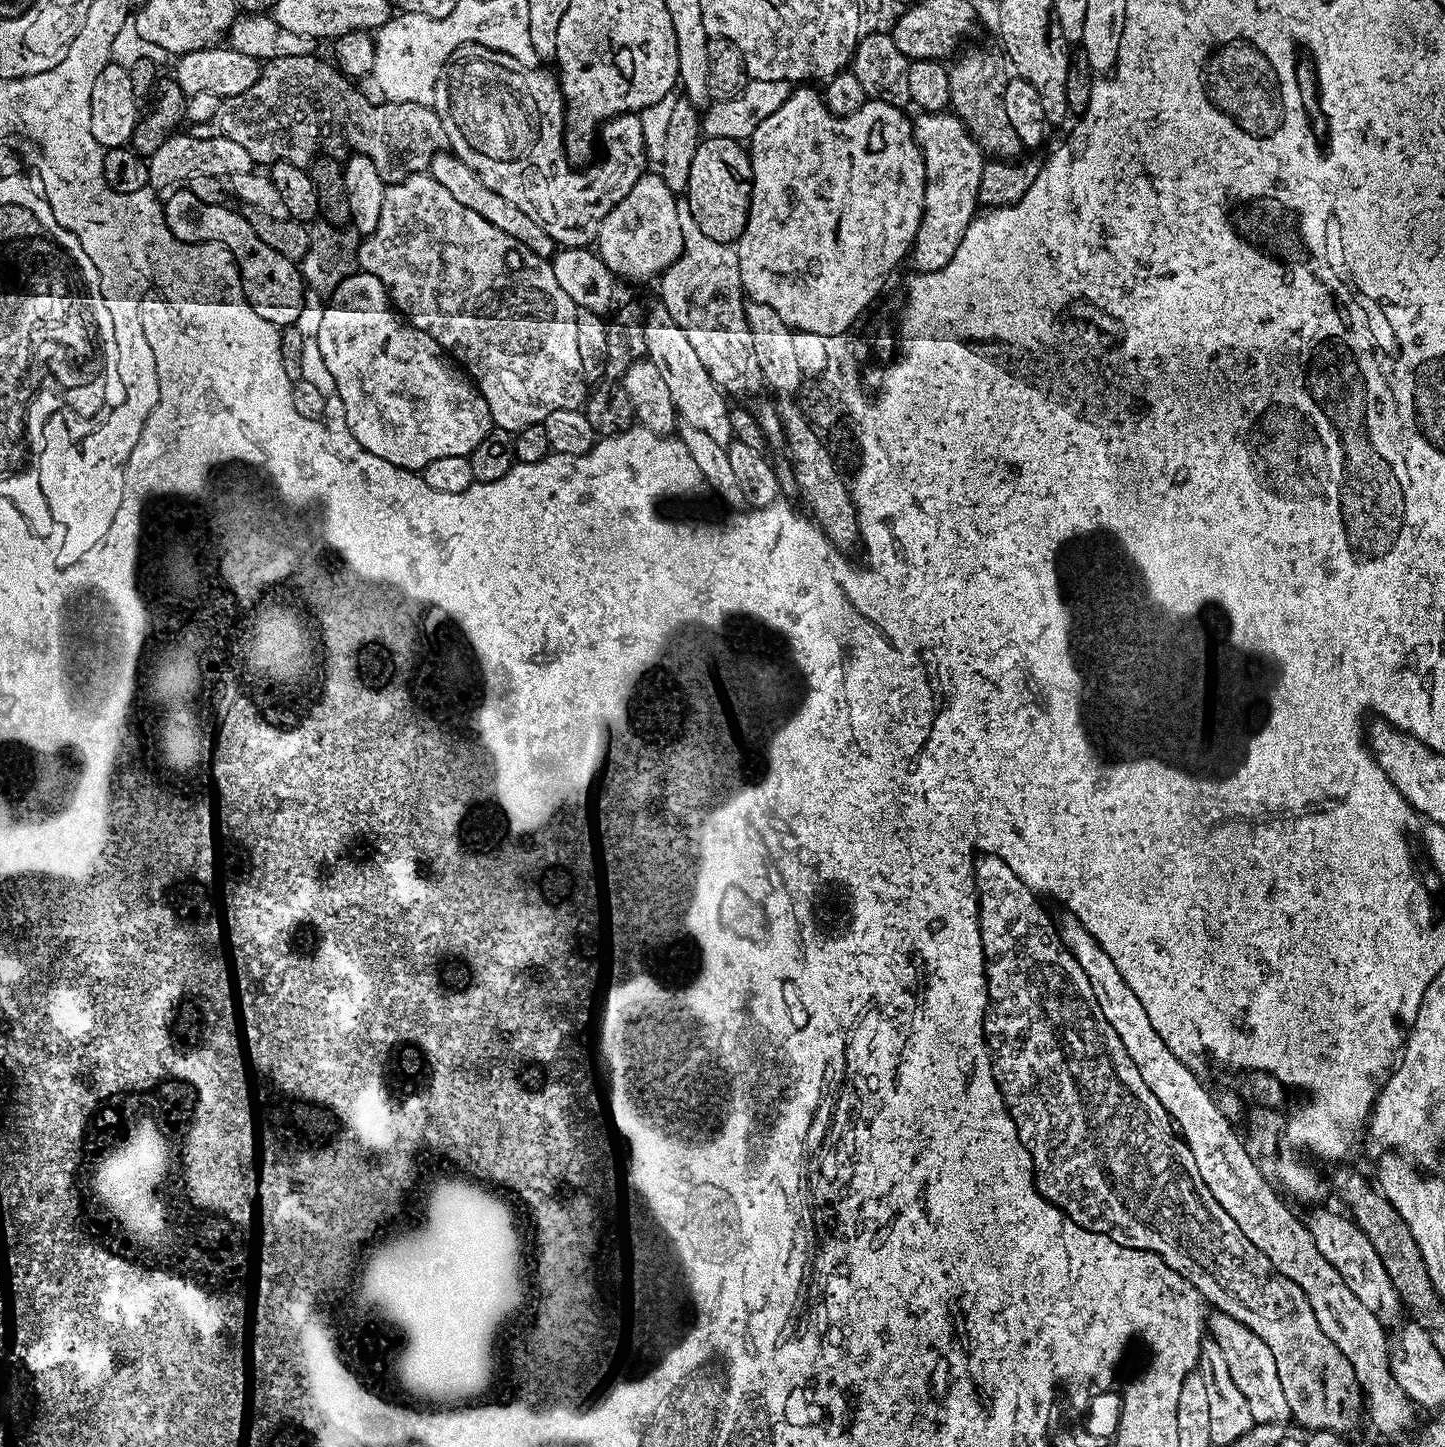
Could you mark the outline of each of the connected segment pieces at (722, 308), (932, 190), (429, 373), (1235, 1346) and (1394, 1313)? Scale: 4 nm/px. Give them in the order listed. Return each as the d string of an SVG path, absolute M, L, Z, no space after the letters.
M686 202L677 203L678 226L682 226L684 249L682 254L659 277L660 296L663 308L670 318L682 326L683 333L690 341L692 336L748 336L750 326L746 322L746 293L740 280L740 267L735 247L722 242L714 242L714 238L706 238L702 230L698 230L698 222L694 222L694 214L690 214L690 206Z
M947 110L943 112L923 112L921 111L915 119L912 120L912 133L916 135L918 146L924 155L924 165L926 166L926 186L924 187L924 213L922 214L922 222L918 226L918 234L912 243L912 251L910 253L910 264L916 267L917 273L933 272L934 270L942 270L942 266L946 266L950 262L950 258L954 258L954 254L958 250L958 246L962 242L962 238L966 234L966 230L970 226L970 222L976 219L978 215L978 205L980 199L978 198L978 182L982 182L982 170L986 163L986 157L982 149L978 146L978 142L968 133L968 128L960 119L956 117L956 113Z
M357 271L355 274L349 274L341 284L335 285L331 290L333 291L332 301L329 299L325 303L322 326L318 326L318 350L322 350L322 358L334 378L336 394L342 398L343 405L346 406L346 421L349 422L350 430L353 431L354 438L361 444L363 451L367 455L377 456L390 462L396 468L406 468L414 473L419 473L426 466L430 466L430 462L435 462L438 458L468 457L474 450L474 446L478 446L478 442L482 442L482 438L486 438L494 428L490 410L486 406L482 394L476 391L475 383L451 359L442 355L438 341L430 338L425 332L418 330L401 317L392 301L389 300L388 292L382 286L382 282L378 282L378 278L374 278L374 274Z
M1212 1310L1206 1316L1206 1328L1212 1339L1222 1348L1226 1358L1227 1369L1239 1393L1246 1398L1247 1405L1254 1420L1259 1424L1284 1422L1291 1417L1290 1406L1286 1406L1286 1394L1282 1394L1282 1381L1278 1379L1278 1365L1274 1362L1274 1354L1270 1354L1270 1346L1258 1338L1252 1330L1242 1326L1230 1314Z
M1318 1212L1311 1219L1309 1218L1308 1232L1314 1238L1318 1252L1342 1274L1351 1293L1375 1314L1381 1325L1390 1330L1397 1329L1404 1320L1402 1318L1404 1307L1400 1296L1394 1290L1393 1282L1390 1281L1390 1276L1377 1251L1371 1245L1369 1236L1351 1217L1344 1216L1334 1212Z

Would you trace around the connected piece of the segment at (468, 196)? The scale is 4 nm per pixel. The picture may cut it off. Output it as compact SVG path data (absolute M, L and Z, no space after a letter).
M451 151L437 152L430 162L428 172L439 184L446 186L446 191L457 202L462 202L462 206L466 206L466 210L474 210L474 214L480 214L482 218L486 218L486 222L490 222L490 226L498 226L498 230L502 230L502 234L510 234L514 238L518 238L518 242L522 242L530 250L534 250L534 254L545 258L553 255L554 241L550 233L538 222L534 222L534 218L530 218L530 214L522 214L522 210L518 210L518 206L514 206L512 202L506 202L506 198L502 198L500 194L494 194L494 190L490 190L486 186L486 182L482 182L482 178L478 178L478 174L474 170L470 170L470 166L466 166L466 162L462 162L452 155Z

